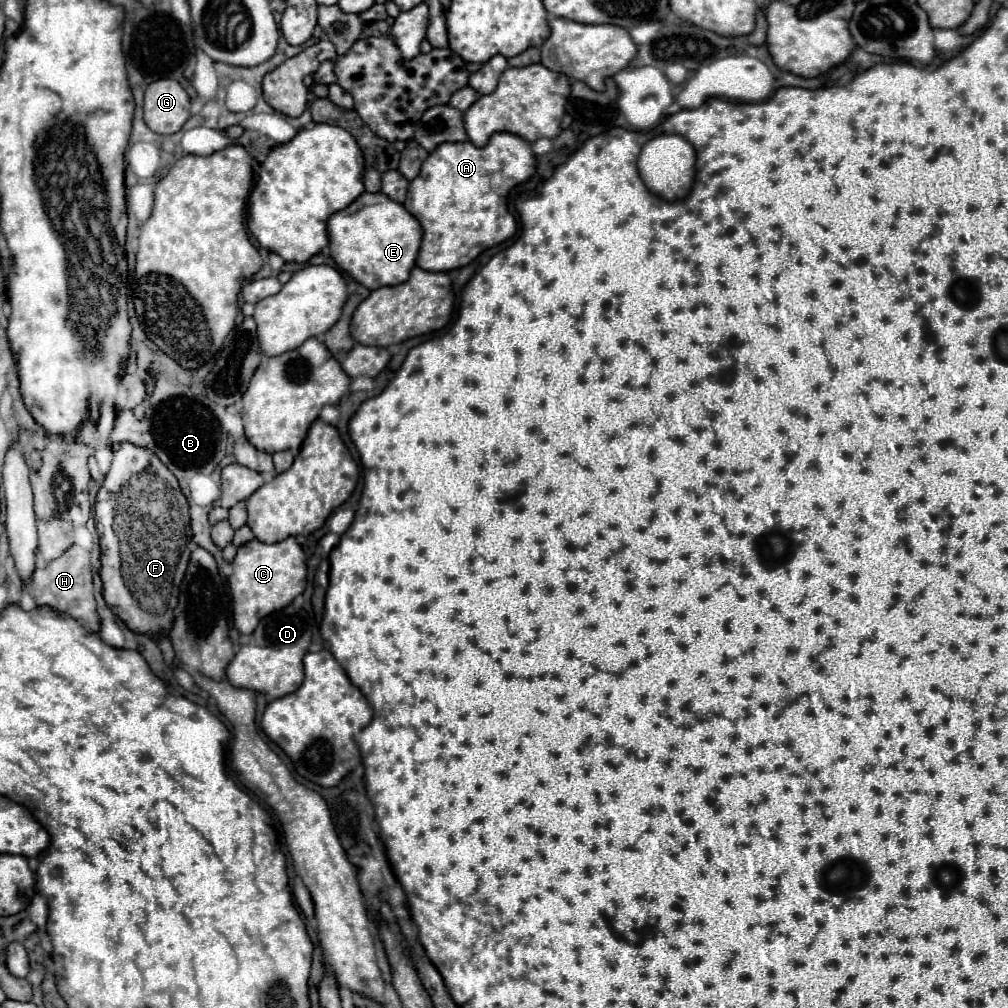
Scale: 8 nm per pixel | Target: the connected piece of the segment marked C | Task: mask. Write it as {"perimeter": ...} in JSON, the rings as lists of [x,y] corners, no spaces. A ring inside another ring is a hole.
{"perimeter":[[[293,537],[273,545],[253,539],[239,547],[231,565],[233,573],[229,577],[229,589],[233,595],[233,625],[241,635],[251,635],[265,615],[285,609],[305,591],[305,553]]]}

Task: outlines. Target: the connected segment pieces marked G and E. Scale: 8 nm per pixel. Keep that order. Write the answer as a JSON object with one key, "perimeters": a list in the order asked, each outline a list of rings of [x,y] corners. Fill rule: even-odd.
{"perimeters":[[[[157,79],[145,89],[143,111],[151,131],[171,135],[191,117],[191,97],[177,79]]],[[[383,193],[359,195],[347,209],[337,211],[335,215],[329,217],[327,233],[329,233],[331,257],[337,263],[337,267],[343,269],[349,277],[353,277],[357,283],[365,285],[371,291],[375,291],[377,287],[385,287],[385,285],[405,283],[405,279],[409,279],[409,273],[415,265],[415,257],[421,247],[421,235],[423,235],[417,219],[411,213],[407,213],[401,203],[391,201]]]]}

